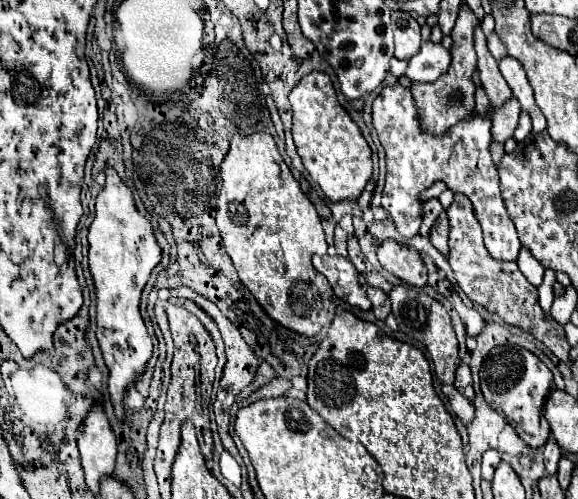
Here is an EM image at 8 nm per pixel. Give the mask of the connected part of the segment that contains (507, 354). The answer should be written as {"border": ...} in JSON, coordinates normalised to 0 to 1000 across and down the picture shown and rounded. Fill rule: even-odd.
{"border":[[[898,691],[856,695],[839,715],[832,735],[832,784],[839,804],[849,816],[856,816],[877,840],[877,848],[922,876],[908,880],[915,896],[939,896],[950,876],[950,860],[943,848],[936,848],[936,832],[953,772],[957,772],[957,747],[946,739],[946,731],[933,723],[919,703]]]}

